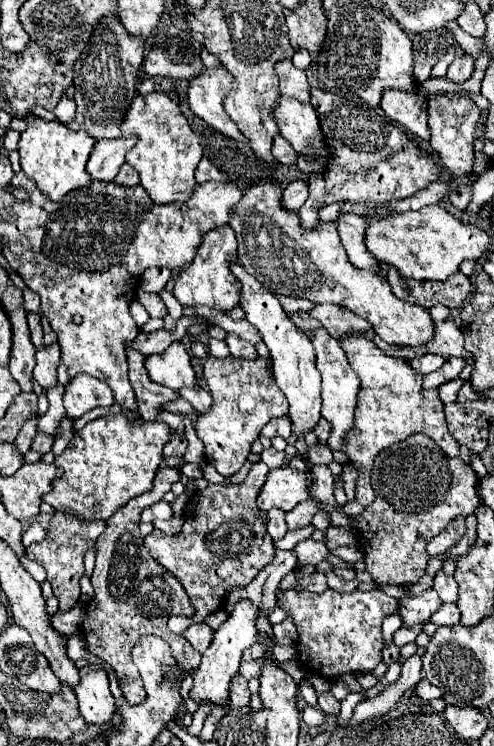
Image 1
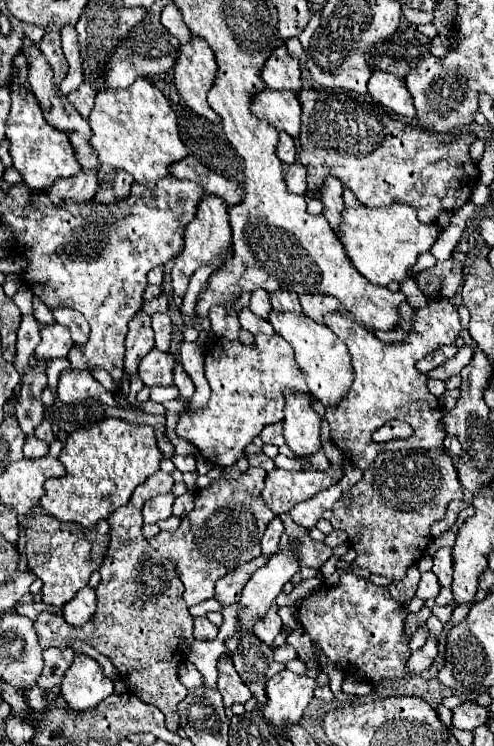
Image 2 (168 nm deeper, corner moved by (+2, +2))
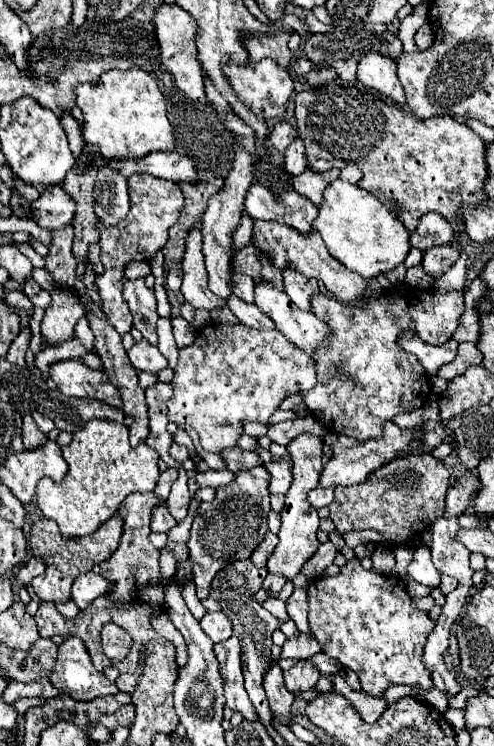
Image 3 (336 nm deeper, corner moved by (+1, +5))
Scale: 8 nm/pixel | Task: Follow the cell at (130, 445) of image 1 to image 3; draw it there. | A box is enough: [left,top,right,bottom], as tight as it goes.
[37,419,159,539]

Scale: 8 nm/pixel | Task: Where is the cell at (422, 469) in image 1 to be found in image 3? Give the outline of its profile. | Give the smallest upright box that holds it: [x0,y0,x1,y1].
[329,455,451,547]

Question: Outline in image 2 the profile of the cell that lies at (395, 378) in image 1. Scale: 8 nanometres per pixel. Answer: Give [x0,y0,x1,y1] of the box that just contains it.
[324,300,460,470]

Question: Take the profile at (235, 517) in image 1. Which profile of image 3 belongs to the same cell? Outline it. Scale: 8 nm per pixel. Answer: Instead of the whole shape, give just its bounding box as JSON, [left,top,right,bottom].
[187,465,271,599]

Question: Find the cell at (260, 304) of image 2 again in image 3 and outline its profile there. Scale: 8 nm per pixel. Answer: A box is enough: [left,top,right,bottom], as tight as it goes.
[231,259,255,303]

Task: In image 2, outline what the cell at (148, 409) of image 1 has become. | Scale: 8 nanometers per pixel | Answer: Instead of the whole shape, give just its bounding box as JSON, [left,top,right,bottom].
[124,312,154,378]

